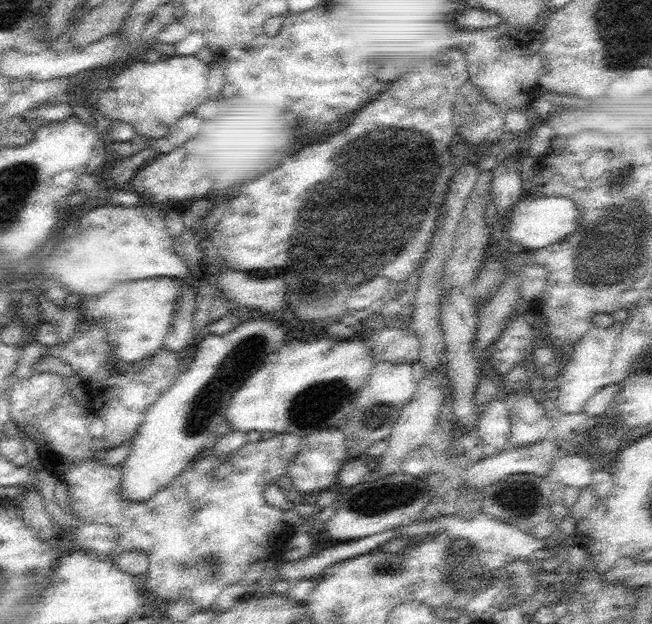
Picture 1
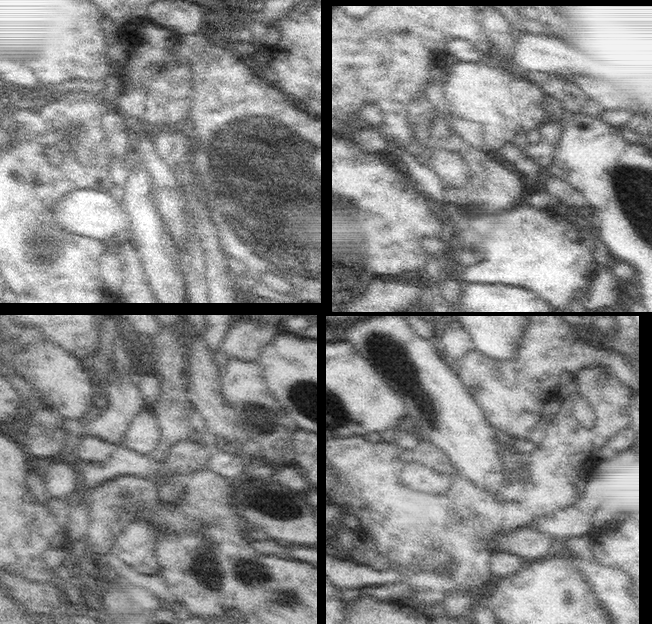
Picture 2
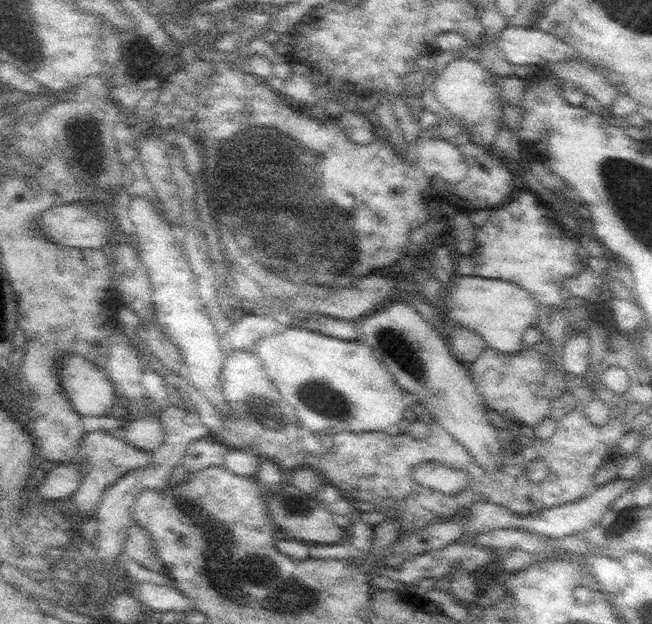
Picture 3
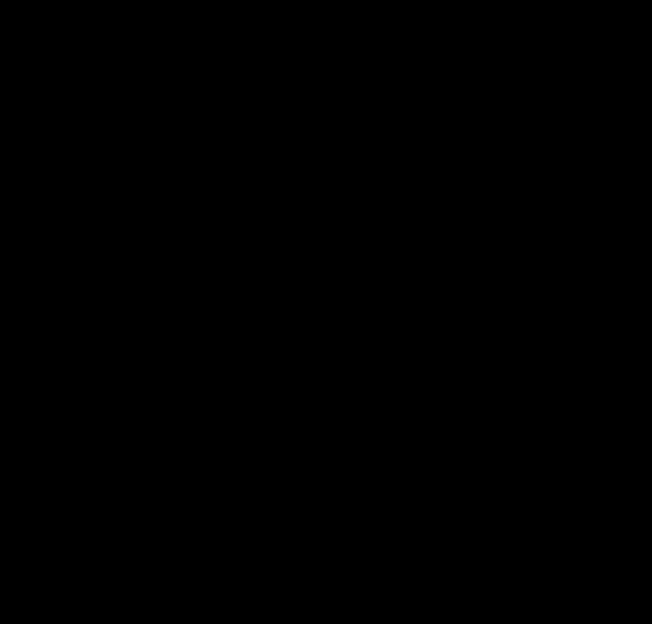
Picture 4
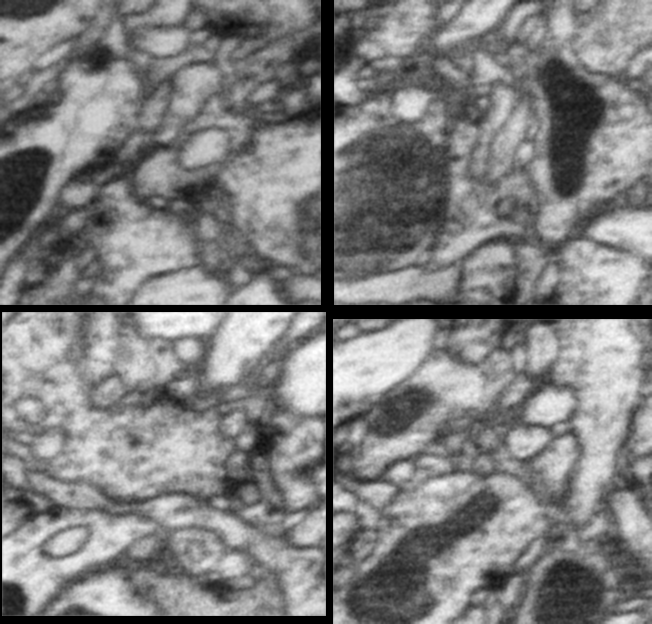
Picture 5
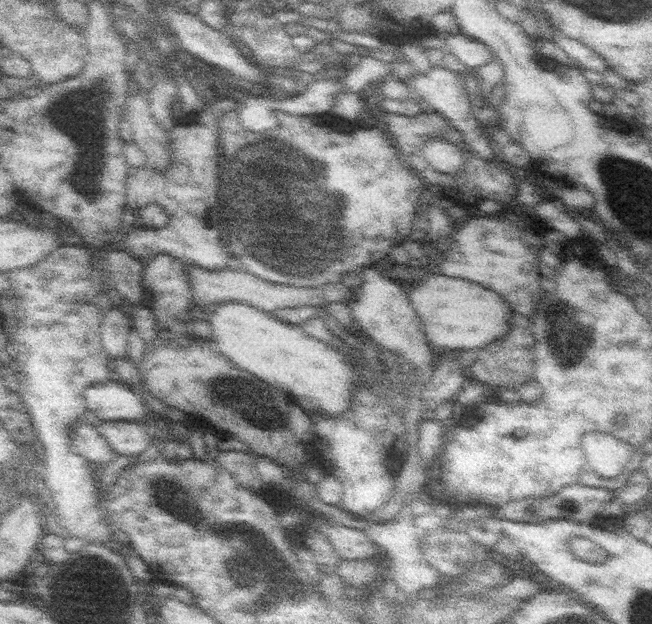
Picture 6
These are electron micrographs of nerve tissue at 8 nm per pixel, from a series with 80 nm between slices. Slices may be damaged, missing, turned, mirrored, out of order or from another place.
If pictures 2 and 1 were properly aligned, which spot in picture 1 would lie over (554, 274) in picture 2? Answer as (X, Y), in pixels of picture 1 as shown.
(102, 268)

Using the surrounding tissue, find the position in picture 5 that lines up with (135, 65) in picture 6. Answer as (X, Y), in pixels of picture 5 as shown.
(524, 58)

